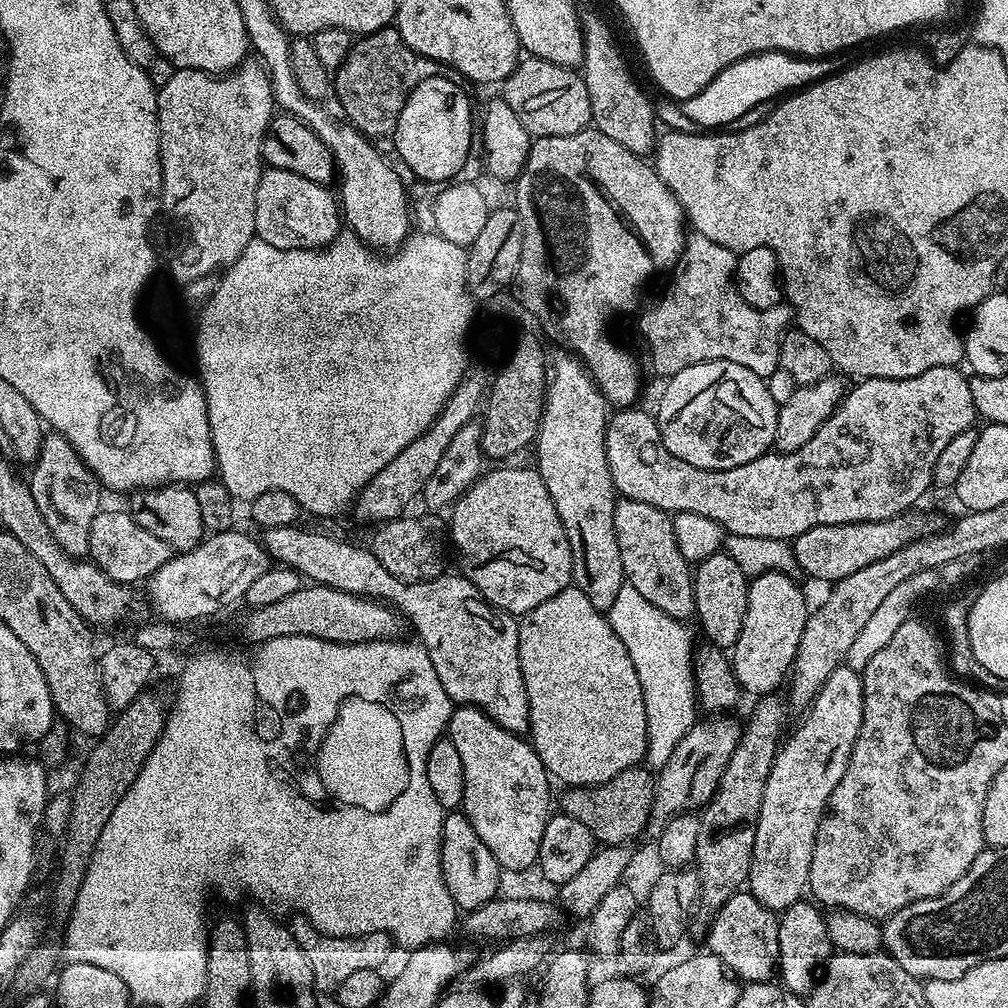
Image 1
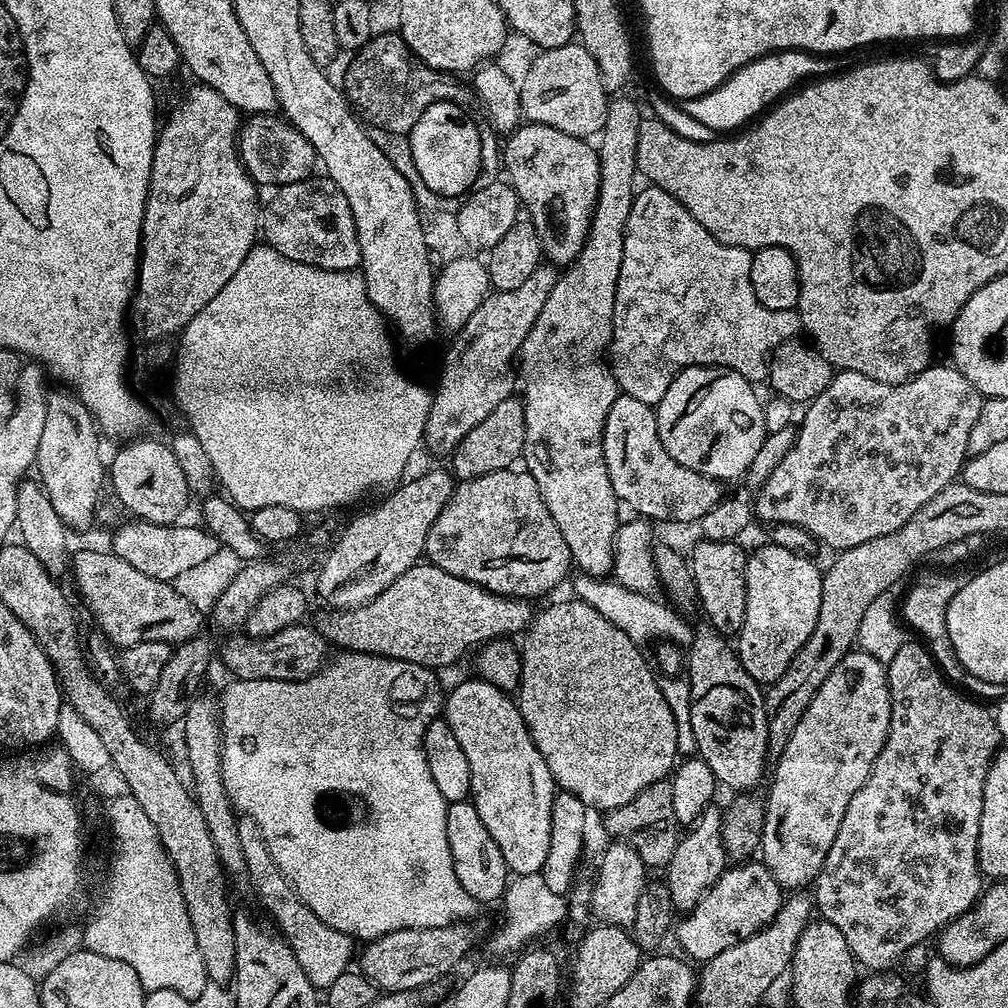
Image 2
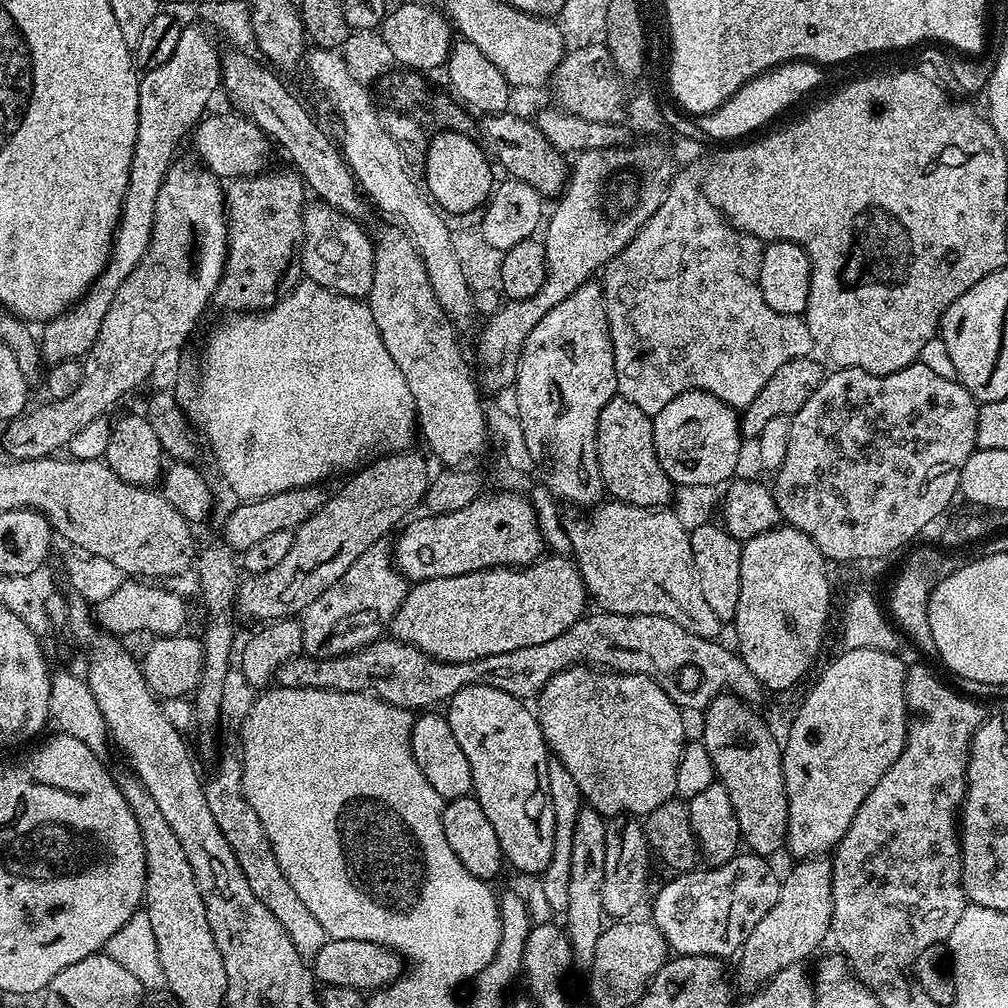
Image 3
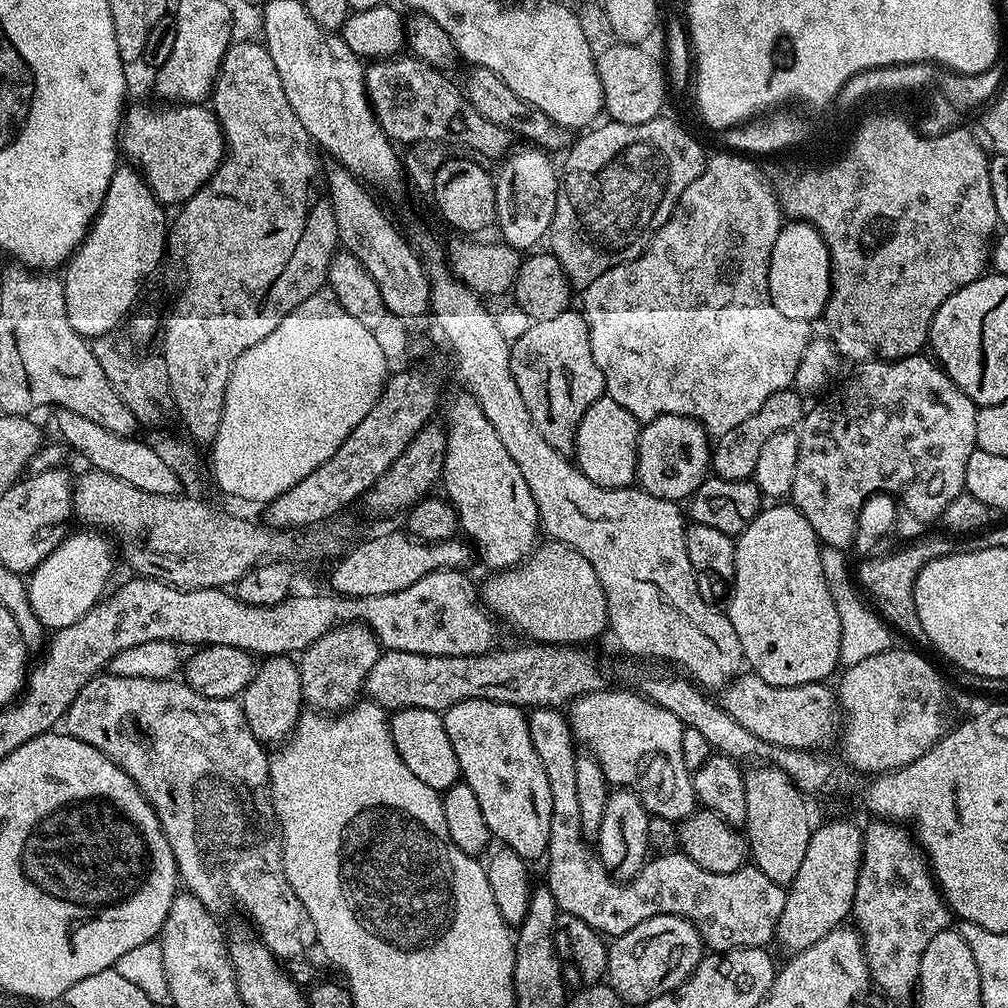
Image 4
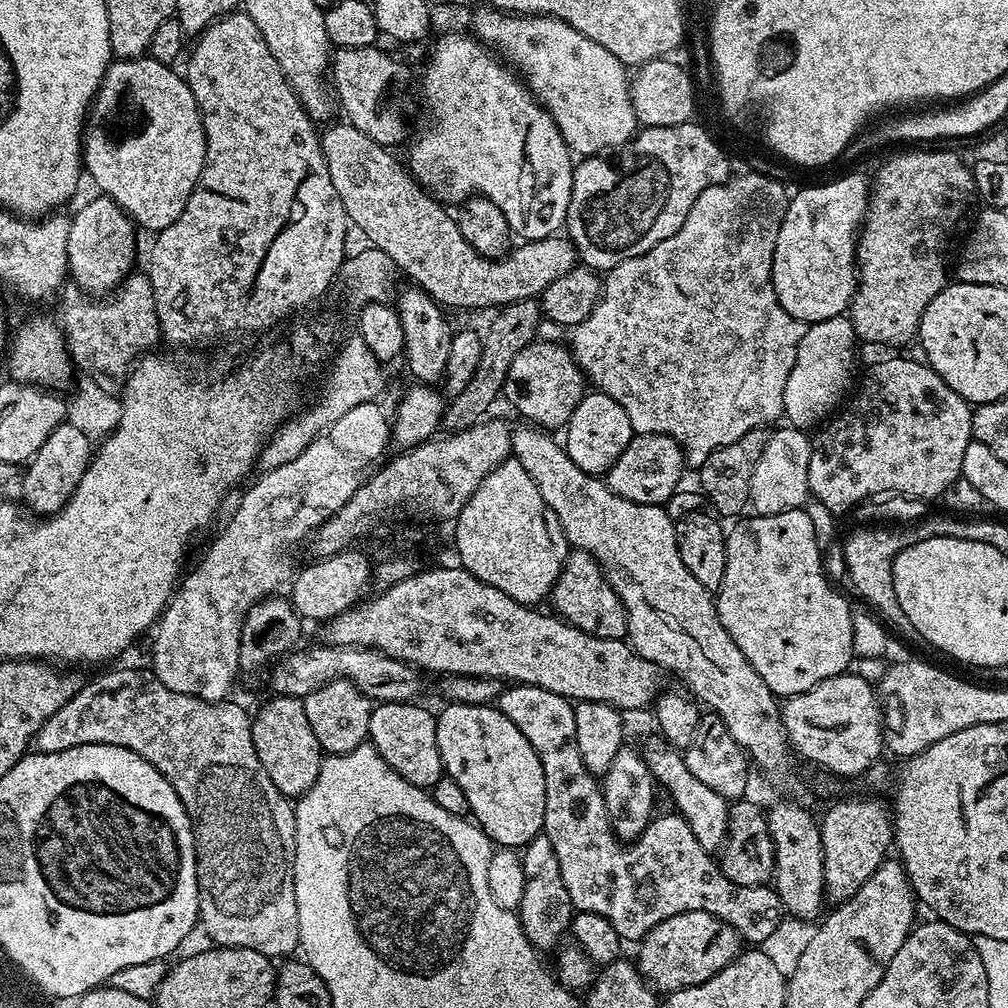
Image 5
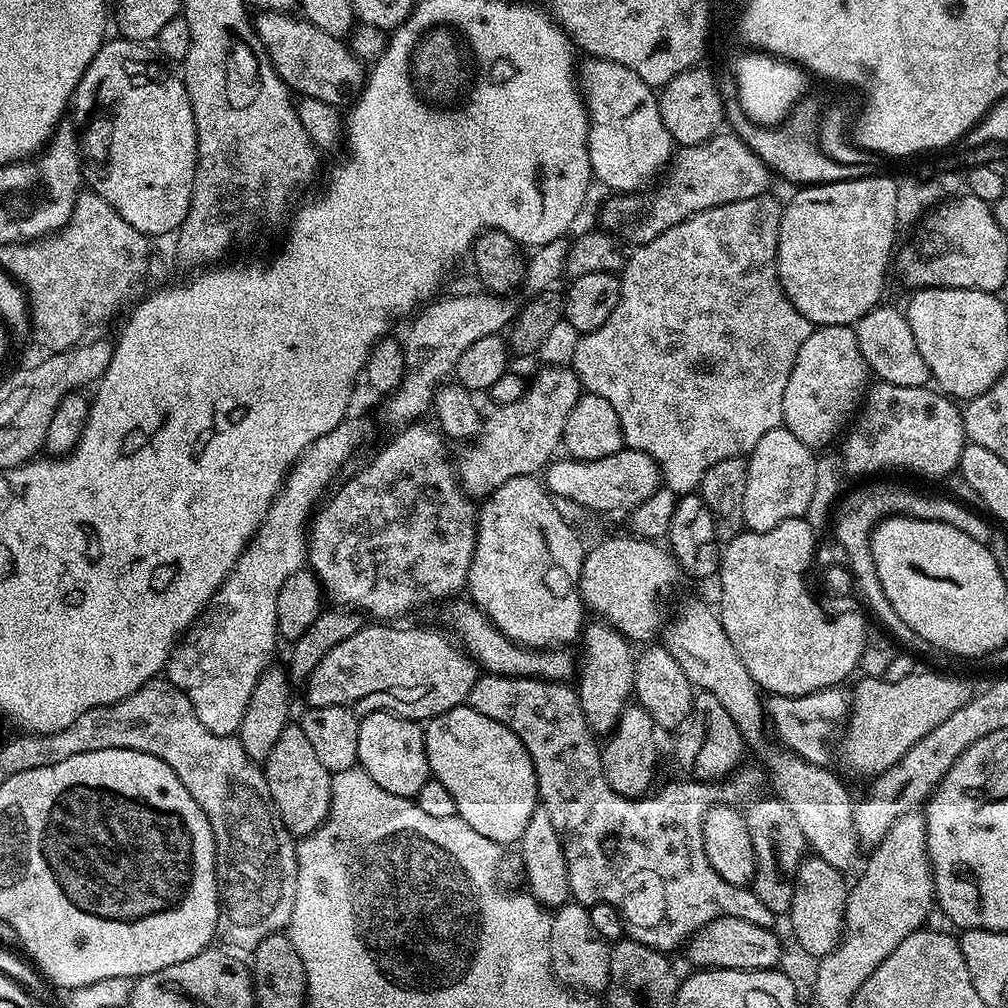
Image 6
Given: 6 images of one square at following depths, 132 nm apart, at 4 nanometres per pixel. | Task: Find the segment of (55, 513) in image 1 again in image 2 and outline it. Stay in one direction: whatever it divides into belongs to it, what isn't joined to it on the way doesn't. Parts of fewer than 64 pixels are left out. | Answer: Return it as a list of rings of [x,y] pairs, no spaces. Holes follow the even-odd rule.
[[[49,389],[47,393],[45,425],[34,466],[40,474],[39,483],[60,520],[75,532],[88,529],[94,522],[102,484],[106,482],[106,466],[100,454],[102,438],[98,425],[88,408],[73,393],[57,389]]]

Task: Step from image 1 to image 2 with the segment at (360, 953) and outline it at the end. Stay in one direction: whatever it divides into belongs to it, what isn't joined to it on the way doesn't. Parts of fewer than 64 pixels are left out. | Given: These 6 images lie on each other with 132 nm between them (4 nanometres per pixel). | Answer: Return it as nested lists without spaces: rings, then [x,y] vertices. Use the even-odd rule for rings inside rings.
[[[247,818],[240,820],[238,838],[242,838],[242,854],[246,854],[247,883],[252,884],[261,906],[272,915],[271,923],[283,936],[285,942],[290,946],[290,950],[294,950],[294,958],[298,958],[298,966],[302,966],[302,974],[306,974],[306,978],[310,978],[310,982],[318,990],[327,990],[342,973],[353,967],[353,937],[326,926],[326,922],[322,922],[322,918],[318,918],[318,914],[314,914],[314,910],[310,910],[310,906],[306,906],[306,902],[302,902],[296,897],[296,891],[282,874],[278,862],[274,862],[266,842],[253,820]]]

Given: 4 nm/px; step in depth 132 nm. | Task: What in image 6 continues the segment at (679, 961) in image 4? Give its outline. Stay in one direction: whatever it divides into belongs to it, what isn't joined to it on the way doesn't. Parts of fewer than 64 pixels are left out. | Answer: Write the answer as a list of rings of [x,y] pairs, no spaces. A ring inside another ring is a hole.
[[[723,916],[699,928],[687,941],[688,960],[700,970],[729,968],[757,972],[767,968],[775,969],[780,963],[782,943],[774,933],[772,928],[754,926],[754,922],[746,922],[742,918]]]

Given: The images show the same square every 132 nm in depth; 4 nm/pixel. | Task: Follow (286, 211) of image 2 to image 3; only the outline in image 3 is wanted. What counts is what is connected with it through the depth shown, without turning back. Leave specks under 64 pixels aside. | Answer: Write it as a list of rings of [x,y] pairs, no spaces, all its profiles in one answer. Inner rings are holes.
[[[312,202],[304,210],[304,238],[298,253],[298,263],[303,275],[318,286],[329,288],[343,296],[367,297],[374,282],[376,250],[373,237],[364,233],[364,228],[355,216],[347,216],[334,206]]]

